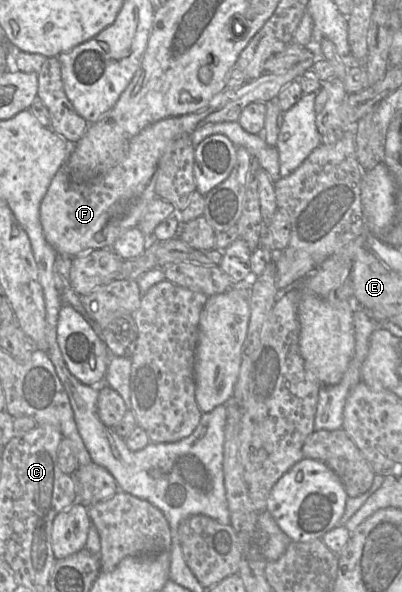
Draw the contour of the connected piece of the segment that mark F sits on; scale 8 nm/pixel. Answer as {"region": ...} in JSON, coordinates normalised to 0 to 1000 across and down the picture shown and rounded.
{"region":[[[739,108],[709,123],[654,123],[595,149],[562,149],[500,186],[383,206],[318,238],[308,269],[294,279],[211,309],[179,311],[164,279],[152,280],[100,345],[100,375],[114,407],[144,431],[172,434],[224,422],[279,419],[306,394],[341,383],[366,348],[391,333],[386,313],[393,277],[425,242],[450,230],[475,228],[490,216],[517,208],[592,204],[614,177],[627,172],[667,172],[744,130]]]}

